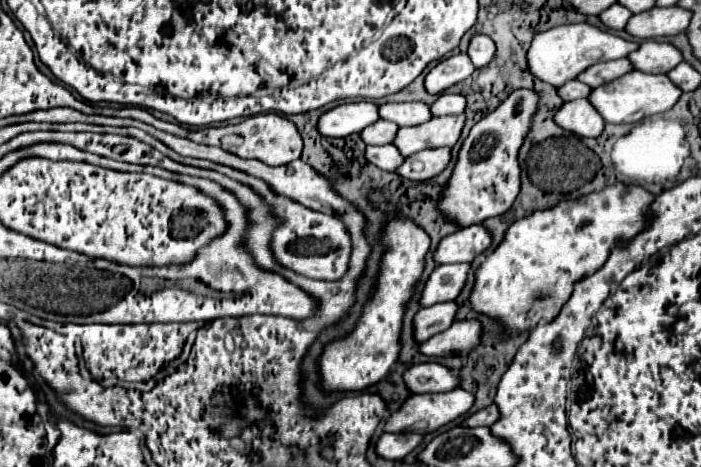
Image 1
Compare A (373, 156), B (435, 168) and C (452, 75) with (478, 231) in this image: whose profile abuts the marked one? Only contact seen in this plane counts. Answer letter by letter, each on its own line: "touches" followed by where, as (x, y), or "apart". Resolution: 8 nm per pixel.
A: apart
B: apart
C: apart

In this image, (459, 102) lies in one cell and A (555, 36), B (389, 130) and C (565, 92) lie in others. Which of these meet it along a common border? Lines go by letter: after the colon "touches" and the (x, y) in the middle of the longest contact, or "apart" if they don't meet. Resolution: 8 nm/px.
A: apart
B: apart
C: apart

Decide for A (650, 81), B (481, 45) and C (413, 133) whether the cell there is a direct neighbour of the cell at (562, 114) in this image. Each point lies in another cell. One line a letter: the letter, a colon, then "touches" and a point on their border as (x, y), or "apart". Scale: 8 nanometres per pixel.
A: touches (596, 110)
B: apart
C: apart

